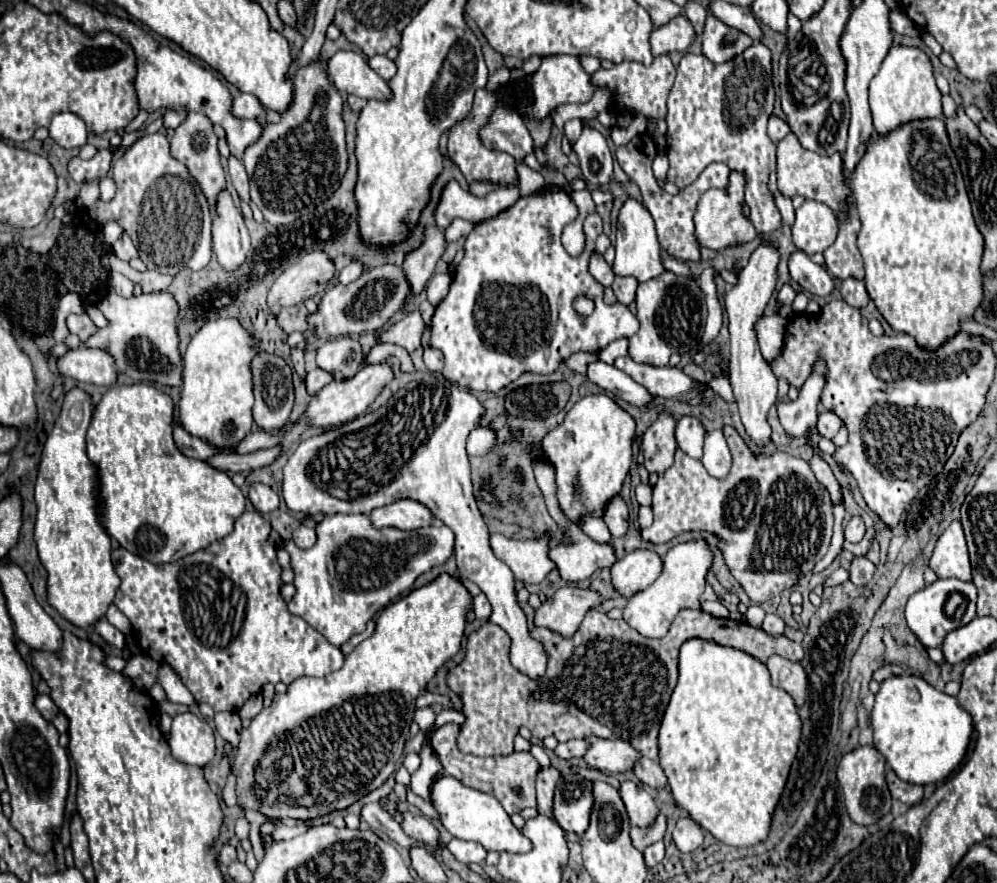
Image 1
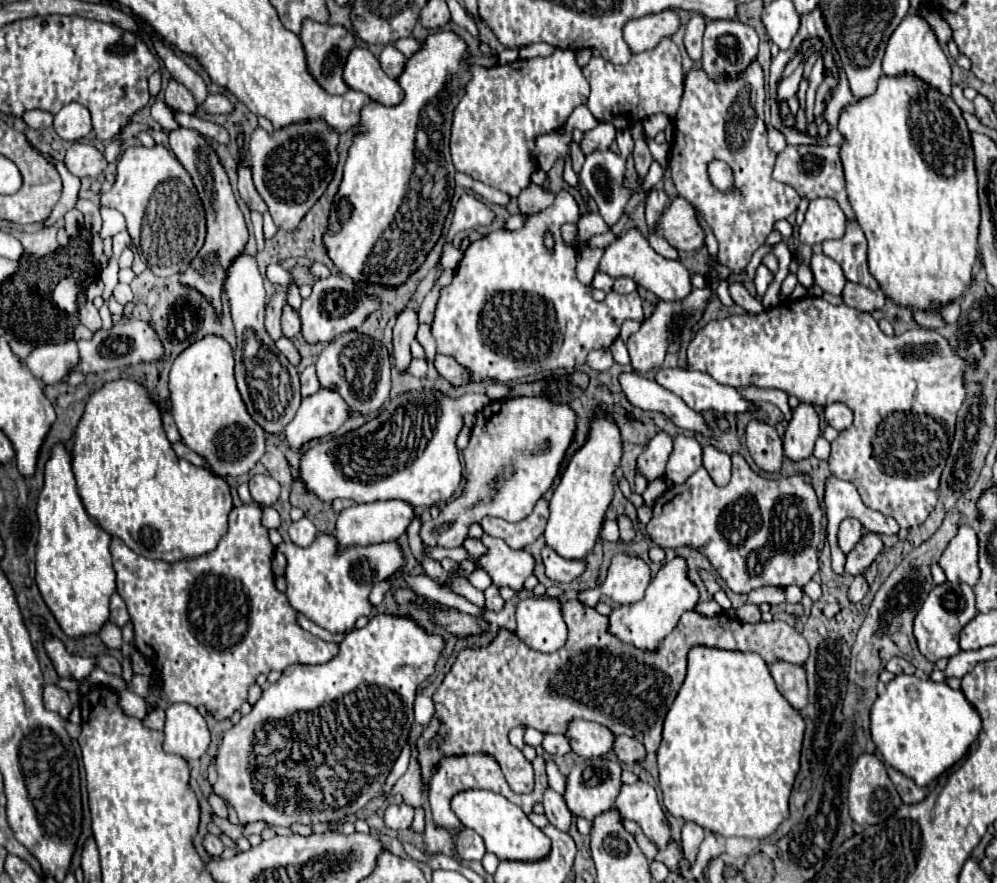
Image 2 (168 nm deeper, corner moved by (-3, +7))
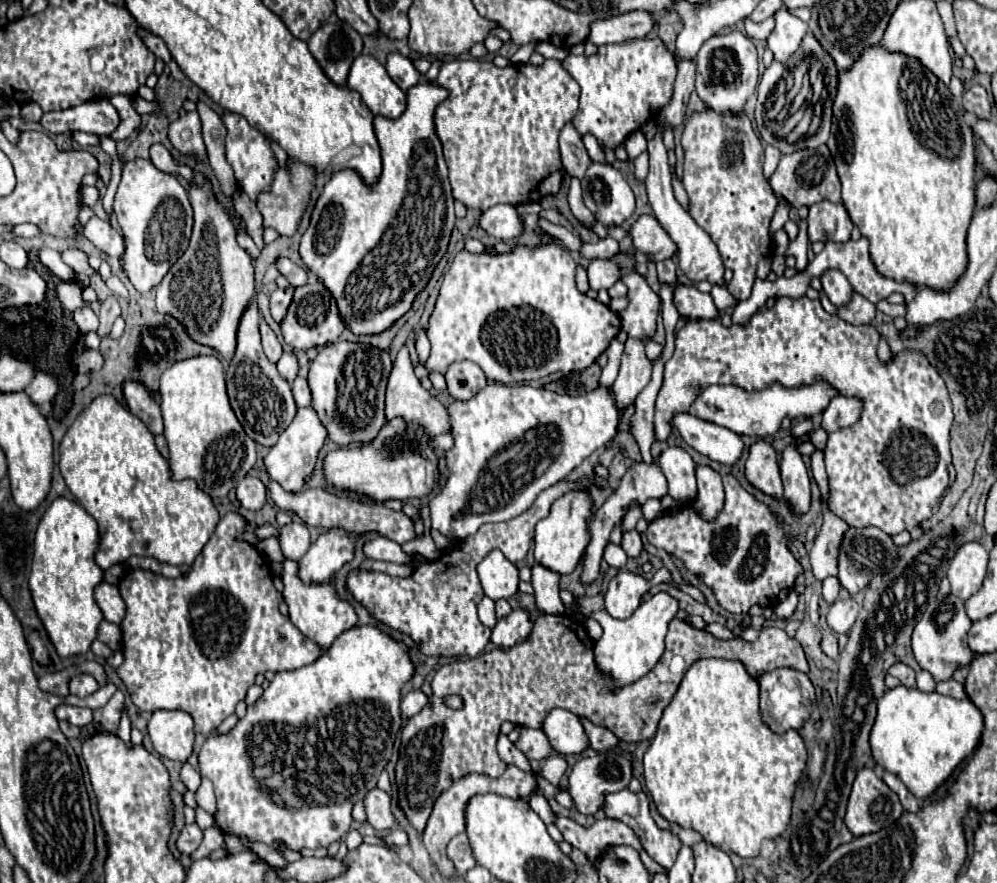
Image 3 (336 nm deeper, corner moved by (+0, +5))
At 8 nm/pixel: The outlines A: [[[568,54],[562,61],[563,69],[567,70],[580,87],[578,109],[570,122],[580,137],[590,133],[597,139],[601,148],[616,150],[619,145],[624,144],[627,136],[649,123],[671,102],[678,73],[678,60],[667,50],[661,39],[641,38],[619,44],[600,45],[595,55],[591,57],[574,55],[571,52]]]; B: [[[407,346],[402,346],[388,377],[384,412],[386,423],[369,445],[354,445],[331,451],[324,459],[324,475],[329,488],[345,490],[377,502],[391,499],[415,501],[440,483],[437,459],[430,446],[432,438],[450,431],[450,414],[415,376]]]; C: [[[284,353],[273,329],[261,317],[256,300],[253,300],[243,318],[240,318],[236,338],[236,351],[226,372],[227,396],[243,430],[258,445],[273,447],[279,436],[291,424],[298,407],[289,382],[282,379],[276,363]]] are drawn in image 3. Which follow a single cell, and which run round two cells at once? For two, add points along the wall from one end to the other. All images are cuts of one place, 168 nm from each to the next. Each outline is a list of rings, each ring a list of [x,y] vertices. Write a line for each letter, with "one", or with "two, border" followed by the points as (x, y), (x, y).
A: one
B: two, border (386, 422), (400, 416), (406, 422), (416, 422), (431, 438)
C: two, border (261, 317), (258, 322), (258, 331), (262, 351), (275, 364)

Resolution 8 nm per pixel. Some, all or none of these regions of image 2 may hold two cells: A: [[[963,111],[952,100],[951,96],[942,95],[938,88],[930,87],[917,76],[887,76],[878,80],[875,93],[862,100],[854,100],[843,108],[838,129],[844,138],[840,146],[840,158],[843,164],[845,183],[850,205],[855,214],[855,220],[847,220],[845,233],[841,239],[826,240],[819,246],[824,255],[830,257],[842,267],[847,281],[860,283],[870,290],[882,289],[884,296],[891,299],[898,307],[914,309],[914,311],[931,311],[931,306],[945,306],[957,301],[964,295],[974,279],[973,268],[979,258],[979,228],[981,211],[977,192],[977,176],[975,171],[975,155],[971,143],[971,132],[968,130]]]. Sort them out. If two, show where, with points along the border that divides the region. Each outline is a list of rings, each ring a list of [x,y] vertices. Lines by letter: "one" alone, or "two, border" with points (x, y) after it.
A: two, border (856, 219), (866, 240), (867, 267), (879, 287)

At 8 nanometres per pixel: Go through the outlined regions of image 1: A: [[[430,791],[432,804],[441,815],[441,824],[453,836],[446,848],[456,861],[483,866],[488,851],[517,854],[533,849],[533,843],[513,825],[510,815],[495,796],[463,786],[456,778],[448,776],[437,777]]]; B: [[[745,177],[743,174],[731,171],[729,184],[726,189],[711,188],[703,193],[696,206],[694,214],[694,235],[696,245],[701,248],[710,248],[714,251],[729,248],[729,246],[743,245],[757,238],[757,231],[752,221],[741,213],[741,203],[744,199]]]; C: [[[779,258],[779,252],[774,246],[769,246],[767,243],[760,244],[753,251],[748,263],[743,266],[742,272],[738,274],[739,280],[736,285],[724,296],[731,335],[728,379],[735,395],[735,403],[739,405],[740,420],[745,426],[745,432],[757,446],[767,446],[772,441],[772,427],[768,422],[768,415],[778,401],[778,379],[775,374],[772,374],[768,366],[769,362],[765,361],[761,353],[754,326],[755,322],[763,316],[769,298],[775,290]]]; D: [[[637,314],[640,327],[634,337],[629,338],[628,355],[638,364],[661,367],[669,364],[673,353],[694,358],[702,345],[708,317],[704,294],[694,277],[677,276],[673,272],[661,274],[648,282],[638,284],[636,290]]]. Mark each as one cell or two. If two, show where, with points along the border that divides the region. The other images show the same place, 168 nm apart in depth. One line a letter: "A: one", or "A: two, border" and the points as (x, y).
A: two, border (453, 837), (476, 841), (487, 851)
B: one
C: one
D: one

